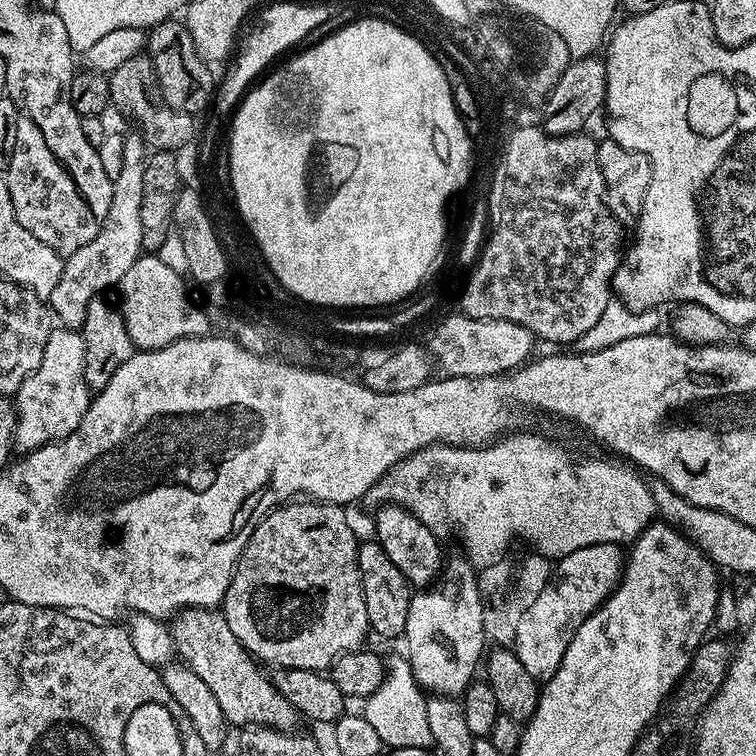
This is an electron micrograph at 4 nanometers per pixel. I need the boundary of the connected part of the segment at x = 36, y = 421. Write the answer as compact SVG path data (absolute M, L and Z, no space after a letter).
M63 326L53 327L50 338L46 338L46 350L42 350L42 362L38 370L34 370L34 374L30 374L26 382L22 382L22 386L14 393L16 405L14 444L21 453L27 454L36 448L41 448L44 444L52 443L53 440L61 440L62 437L70 435L82 422L90 403L90 389L84 373L85 358L84 338L77 329Z

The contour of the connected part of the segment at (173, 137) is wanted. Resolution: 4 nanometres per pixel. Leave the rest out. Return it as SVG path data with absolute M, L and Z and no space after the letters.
M146 54L127 59L122 66L108 76L108 85L112 95L112 104L120 107L128 116L136 119L135 127L144 138L144 143L149 149L162 152L181 150L192 139L198 136L198 126L194 121L193 113L179 112L171 108L162 98L162 90L158 78L154 74L152 59Z

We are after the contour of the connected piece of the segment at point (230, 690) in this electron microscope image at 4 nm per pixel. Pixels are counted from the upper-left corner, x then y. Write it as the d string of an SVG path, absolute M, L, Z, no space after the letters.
M185 608L171 621L175 651L179 659L210 686L214 698L218 698L218 706L222 706L222 714L229 725L259 726L277 728L279 732L291 732L297 726L298 714L282 694L272 685L271 679L264 676L265 669L234 638L234 630L230 630L228 620L223 611L210 608Z

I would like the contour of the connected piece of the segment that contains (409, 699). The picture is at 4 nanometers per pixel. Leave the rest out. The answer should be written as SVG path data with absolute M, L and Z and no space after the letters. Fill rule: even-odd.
M403 655L387 661L382 686L378 690L374 690L374 694L366 697L363 704L362 715L366 718L366 722L370 722L370 726L374 726L378 738L389 749L431 749L433 747L430 726L426 722L426 696L414 678L410 662ZM396 720L400 720L400 732L404 732L404 736L408 736L408 740L400 740L400 736L396 736Z

